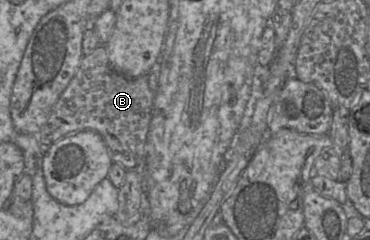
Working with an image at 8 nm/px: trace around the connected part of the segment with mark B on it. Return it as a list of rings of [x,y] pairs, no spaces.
[[[105,45],[84,55],[79,69],[54,105],[38,137],[48,148],[63,137],[83,130],[101,135],[113,163],[126,170],[142,171],[146,160],[147,135],[152,118],[155,92],[149,87],[148,75],[127,78],[115,71]]]

